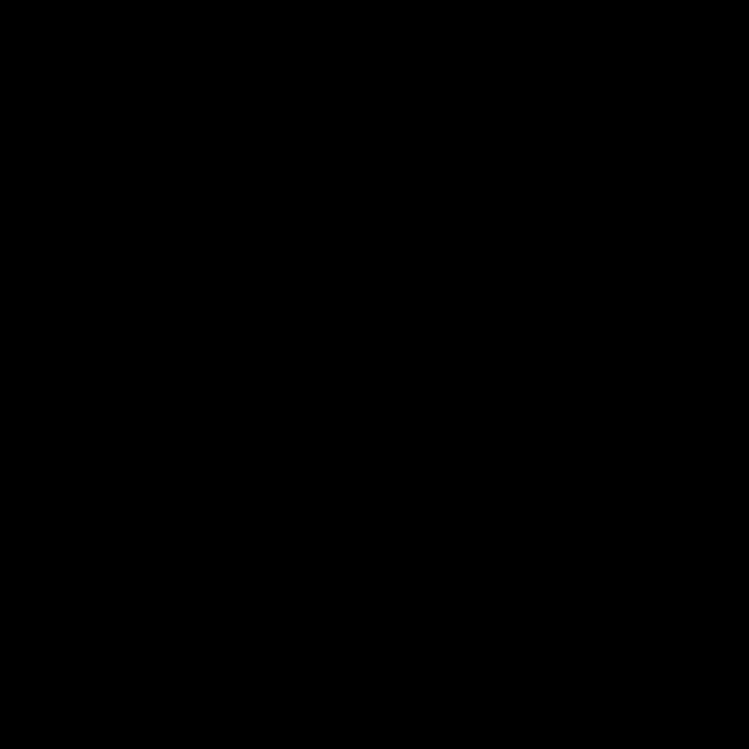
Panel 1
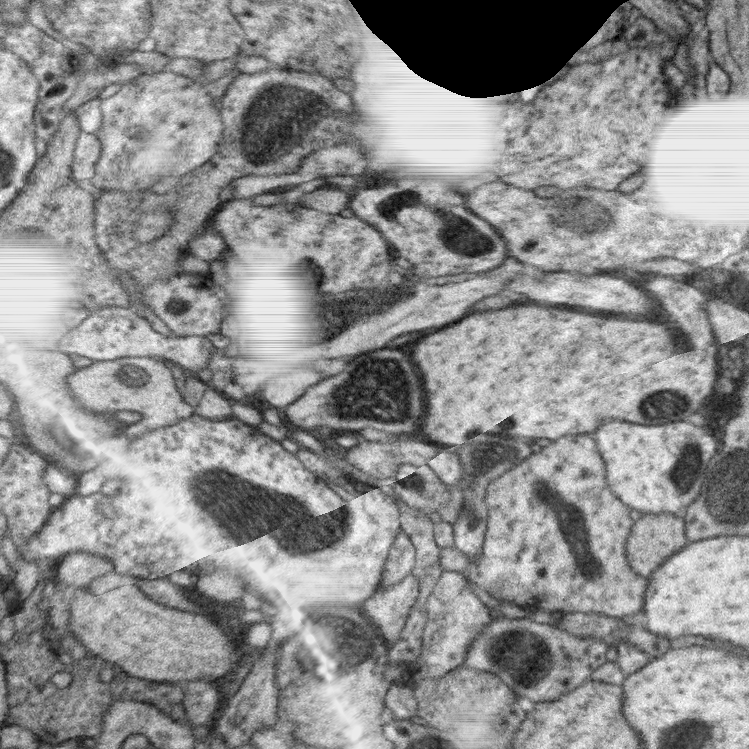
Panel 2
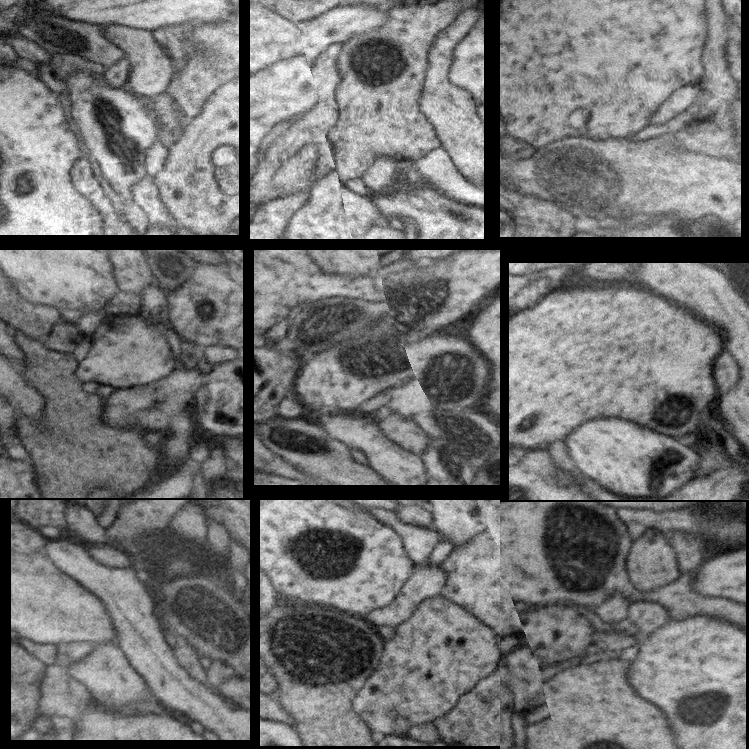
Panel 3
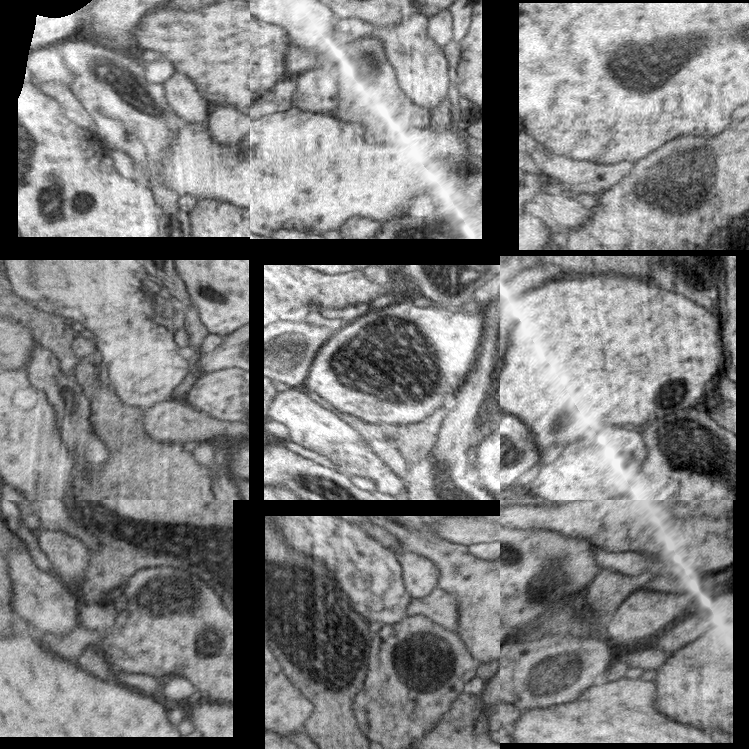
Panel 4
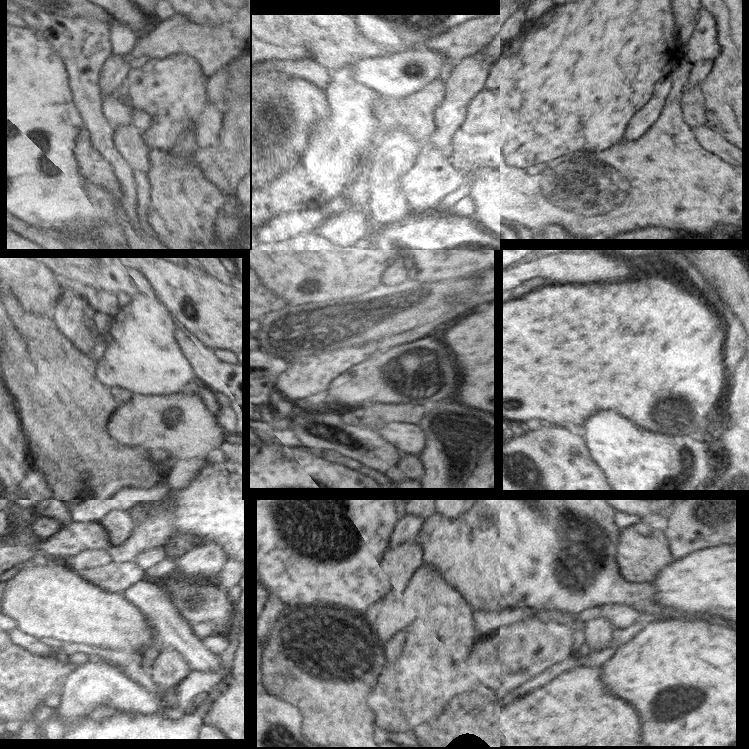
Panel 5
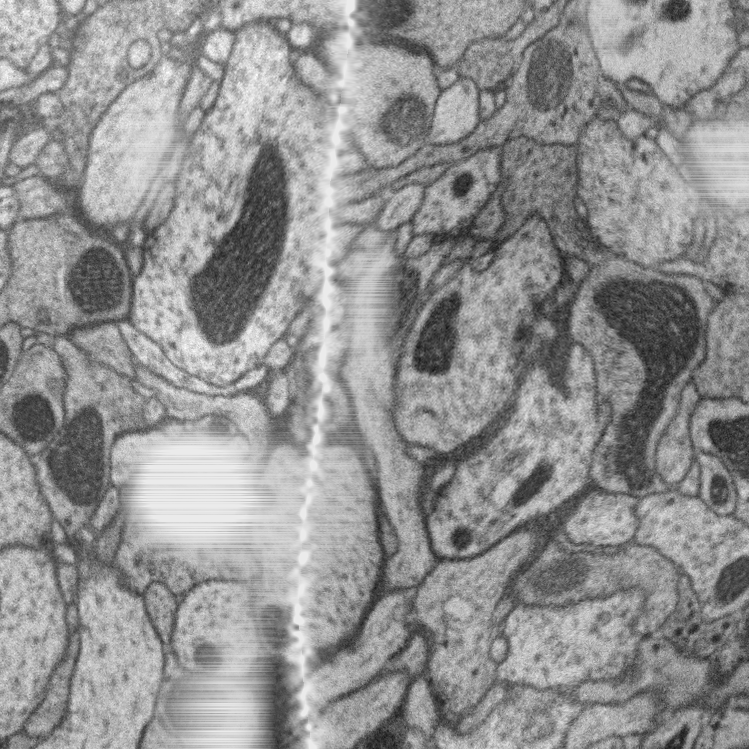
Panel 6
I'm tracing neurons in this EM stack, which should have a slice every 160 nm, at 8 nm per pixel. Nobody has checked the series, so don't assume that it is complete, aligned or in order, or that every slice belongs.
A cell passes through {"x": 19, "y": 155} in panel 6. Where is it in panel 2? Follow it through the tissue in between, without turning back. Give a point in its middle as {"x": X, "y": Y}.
{"x": 127, "y": 718}

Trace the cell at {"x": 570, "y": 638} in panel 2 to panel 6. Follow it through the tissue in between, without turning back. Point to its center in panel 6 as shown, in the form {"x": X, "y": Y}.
{"x": 100, "y": 401}

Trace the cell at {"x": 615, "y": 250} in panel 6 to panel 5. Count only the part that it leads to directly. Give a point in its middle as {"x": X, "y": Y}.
{"x": 175, "y": 92}

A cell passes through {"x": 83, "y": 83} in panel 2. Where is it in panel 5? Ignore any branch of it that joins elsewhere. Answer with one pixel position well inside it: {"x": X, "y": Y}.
{"x": 213, "y": 46}

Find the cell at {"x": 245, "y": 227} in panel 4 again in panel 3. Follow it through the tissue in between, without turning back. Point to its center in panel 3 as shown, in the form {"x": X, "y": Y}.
{"x": 237, "y": 304}

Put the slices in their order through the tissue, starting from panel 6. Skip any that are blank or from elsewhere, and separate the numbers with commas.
6, 2, 5, 3, 4

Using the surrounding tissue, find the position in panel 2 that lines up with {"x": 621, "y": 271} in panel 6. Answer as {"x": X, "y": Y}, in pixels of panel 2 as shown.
{"x": 237, "y": 142}

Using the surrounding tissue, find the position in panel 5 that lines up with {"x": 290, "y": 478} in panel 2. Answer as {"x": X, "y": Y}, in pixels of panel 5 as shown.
{"x": 302, "y": 453}

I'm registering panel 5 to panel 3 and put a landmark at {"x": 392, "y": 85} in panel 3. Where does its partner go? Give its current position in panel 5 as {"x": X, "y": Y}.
{"x": 406, "y": 142}

